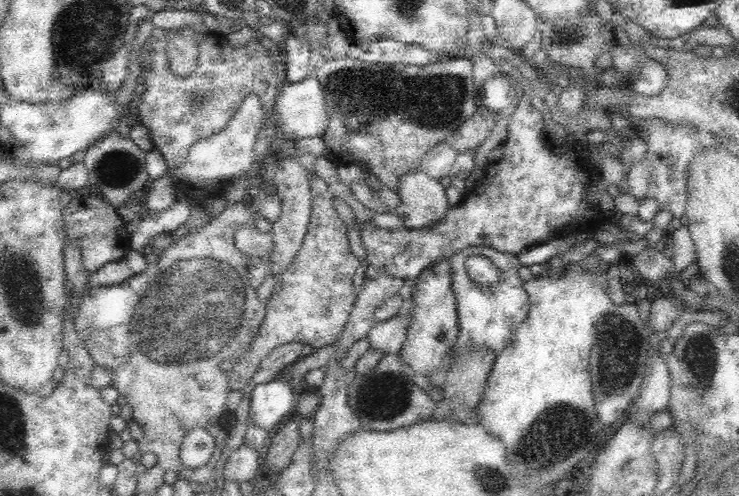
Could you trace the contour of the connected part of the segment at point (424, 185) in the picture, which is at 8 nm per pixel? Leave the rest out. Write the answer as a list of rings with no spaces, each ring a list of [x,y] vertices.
[[[420,171],[408,174],[397,193],[400,204],[396,206],[396,215],[409,229],[434,227],[446,218],[451,208],[444,186]]]

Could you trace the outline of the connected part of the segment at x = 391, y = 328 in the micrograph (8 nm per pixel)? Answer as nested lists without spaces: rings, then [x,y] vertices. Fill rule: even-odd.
[[[412,290],[412,298],[403,300],[400,310],[396,316],[388,318],[382,322],[375,322],[372,330],[367,334],[372,350],[381,350],[384,354],[396,354],[400,352],[405,341],[405,334],[407,333],[407,326],[411,317],[411,306],[413,305],[413,296],[415,290]]]

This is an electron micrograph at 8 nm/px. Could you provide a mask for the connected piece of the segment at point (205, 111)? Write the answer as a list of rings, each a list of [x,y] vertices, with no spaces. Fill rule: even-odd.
[[[154,27],[152,34],[146,38],[144,46],[147,48],[147,55],[143,60],[141,76],[146,82],[146,90],[141,94],[141,98],[136,104],[136,114],[138,121],[150,131],[152,135],[153,149],[160,152],[168,169],[178,169],[184,164],[184,159],[188,157],[189,149],[202,138],[209,138],[218,131],[221,131],[226,123],[236,114],[238,107],[246,96],[256,94],[264,106],[274,106],[274,98],[277,98],[280,88],[286,81],[276,74],[273,54],[266,49],[257,38],[253,38],[246,46],[232,47],[228,45],[225,38],[225,30],[217,32],[208,32],[199,36],[199,55],[198,66],[196,70],[187,77],[182,77],[172,73],[168,65],[168,55],[166,48],[168,46],[168,30],[160,27]]]

